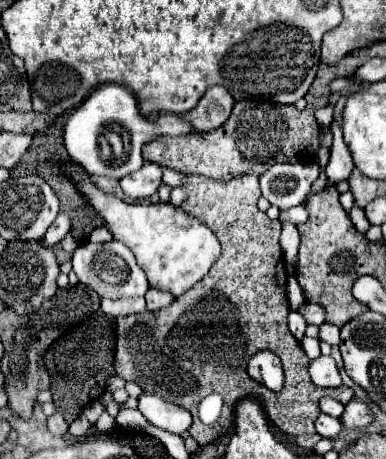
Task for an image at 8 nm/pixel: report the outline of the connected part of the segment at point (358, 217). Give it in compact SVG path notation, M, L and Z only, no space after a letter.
M353 203L353 207L351 207L351 211L349 211L349 217L351 217L351 221L353 221L353 225L357 227L357 231L361 231L361 233L365 233L367 229L369 229L369 221L367 221L367 217L365 217L365 213L363 213L363 209L357 205L357 203Z

